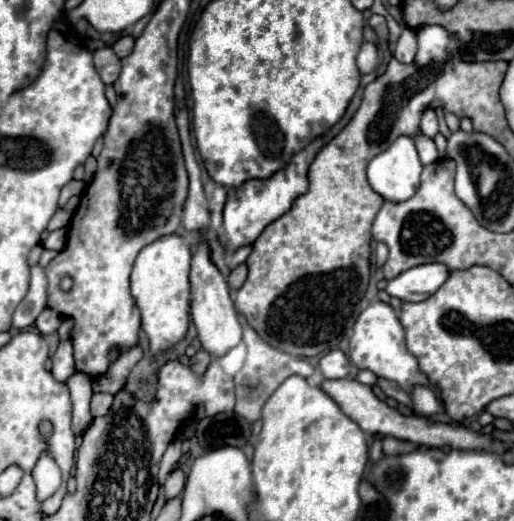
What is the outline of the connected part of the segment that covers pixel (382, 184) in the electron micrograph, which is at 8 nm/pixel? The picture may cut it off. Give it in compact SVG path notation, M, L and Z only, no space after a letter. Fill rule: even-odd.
M401 135L389 145L387 151L369 161L367 177L371 187L383 199L399 203L417 191L421 169L423 165L419 161L415 141Z

